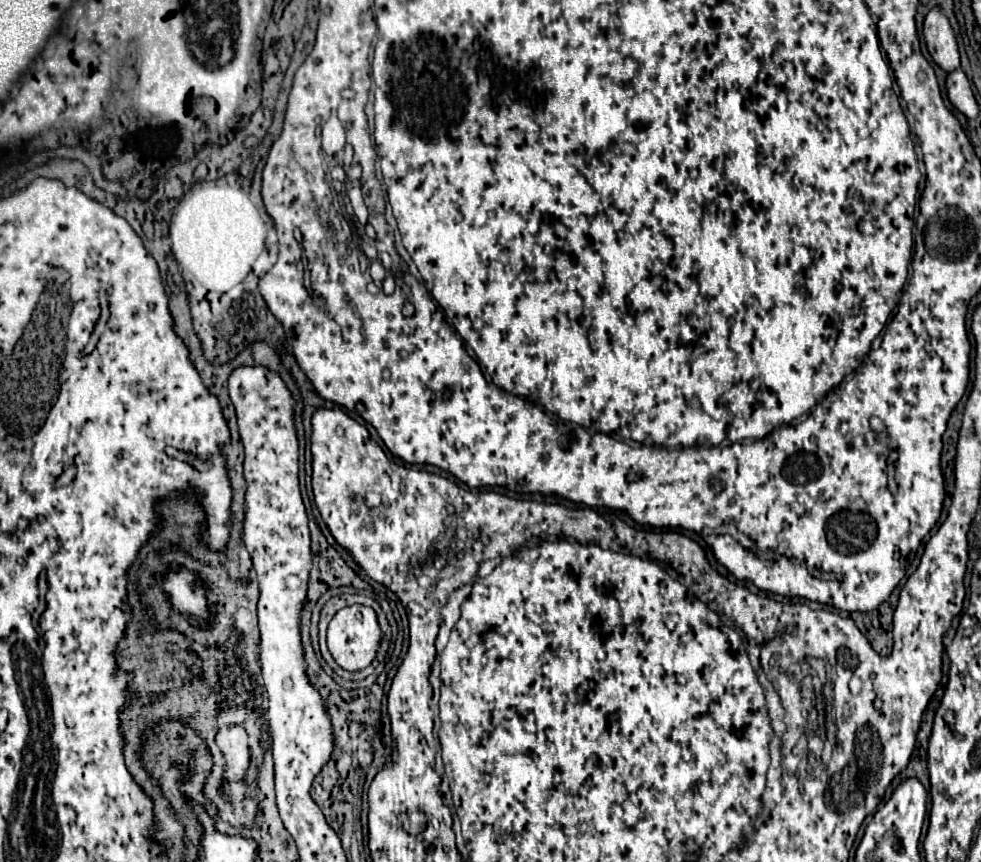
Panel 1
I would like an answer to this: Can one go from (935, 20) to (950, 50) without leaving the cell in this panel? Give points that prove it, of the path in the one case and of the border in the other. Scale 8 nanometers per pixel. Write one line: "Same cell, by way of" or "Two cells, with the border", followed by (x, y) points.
Same cell, by way of (947, 35)

